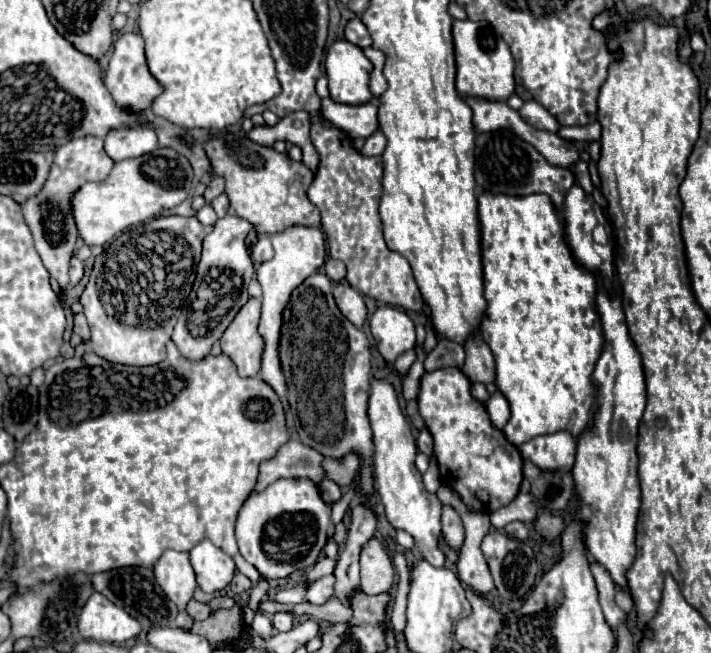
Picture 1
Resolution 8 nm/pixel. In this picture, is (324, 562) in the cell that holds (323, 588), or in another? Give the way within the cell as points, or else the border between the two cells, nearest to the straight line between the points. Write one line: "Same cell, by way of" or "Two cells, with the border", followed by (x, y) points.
Two cells, with the border (309, 582), (317, 581), (319, 578), (322, 578), (323, 576), (334, 573)

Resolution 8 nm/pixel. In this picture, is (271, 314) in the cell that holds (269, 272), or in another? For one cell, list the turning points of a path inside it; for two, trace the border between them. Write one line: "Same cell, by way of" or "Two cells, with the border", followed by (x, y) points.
Same cell, by way of (272, 293)

